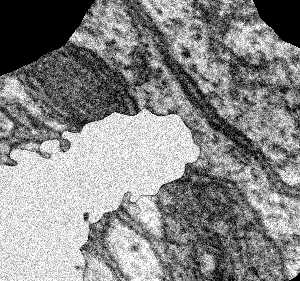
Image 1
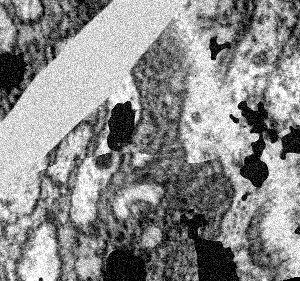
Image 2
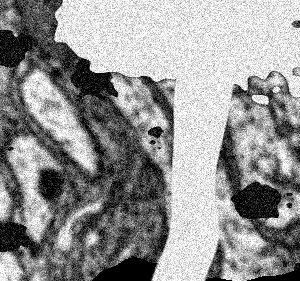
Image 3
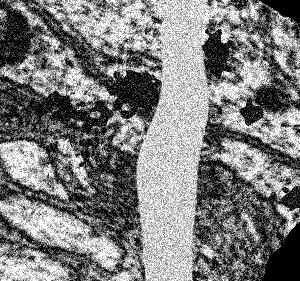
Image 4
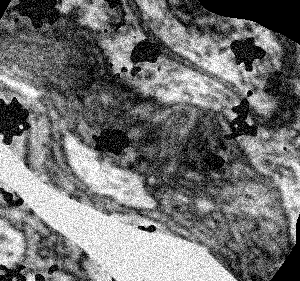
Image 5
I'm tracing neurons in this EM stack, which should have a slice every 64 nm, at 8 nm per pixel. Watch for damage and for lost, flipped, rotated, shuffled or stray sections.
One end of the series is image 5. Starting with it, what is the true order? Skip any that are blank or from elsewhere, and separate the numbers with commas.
5, 1, 2, 3, 4

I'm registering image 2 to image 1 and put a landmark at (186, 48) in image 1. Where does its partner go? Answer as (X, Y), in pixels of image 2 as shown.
(254, 55)

